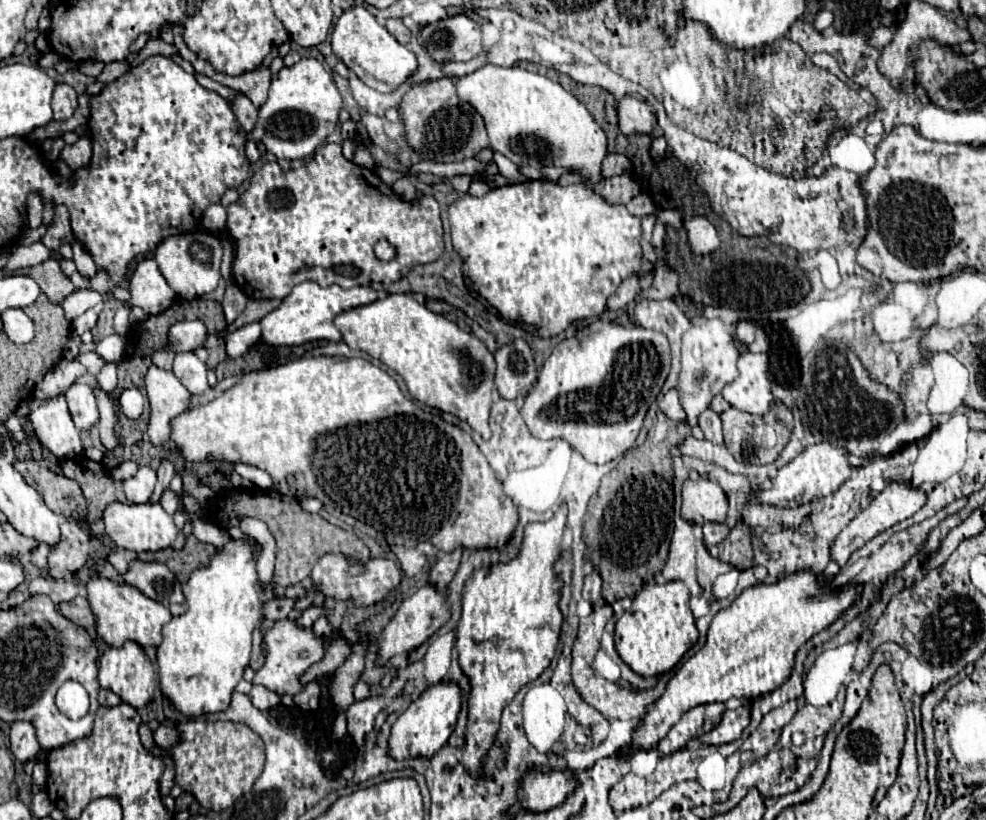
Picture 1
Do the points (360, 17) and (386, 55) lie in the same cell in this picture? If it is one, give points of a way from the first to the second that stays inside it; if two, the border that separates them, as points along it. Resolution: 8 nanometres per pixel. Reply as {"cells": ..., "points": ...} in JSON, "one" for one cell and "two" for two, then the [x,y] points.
{"cells":"one","points":[[370,36]]}

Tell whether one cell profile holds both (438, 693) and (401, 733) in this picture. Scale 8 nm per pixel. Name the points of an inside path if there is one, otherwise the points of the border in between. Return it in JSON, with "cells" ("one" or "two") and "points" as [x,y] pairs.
{"cells":"one","points":[[411,722]]}

